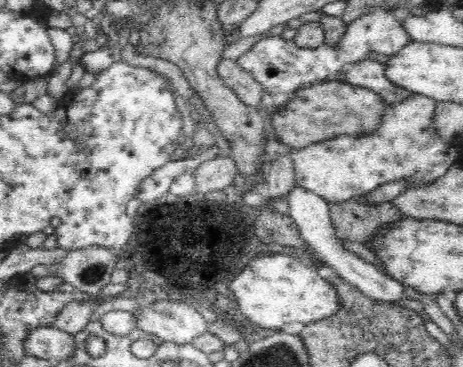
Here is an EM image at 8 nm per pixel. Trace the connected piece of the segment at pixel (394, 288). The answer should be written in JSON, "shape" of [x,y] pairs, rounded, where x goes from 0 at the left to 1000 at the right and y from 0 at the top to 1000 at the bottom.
{"shape":[[[641,496],[626,512],[618,537],[624,561],[624,591],[637,608],[637,619],[648,627],[652,651],[674,681],[680,681],[683,692],[689,692],[695,714],[713,722],[732,752],[810,820],[849,826],[853,817],[877,812],[875,796],[870,798],[870,774],[857,760],[836,752],[836,744],[819,728],[810,728],[810,722],[749,681],[732,657],[734,649],[724,638],[721,610],[713,594],[713,550],[695,542],[685,526],[641,504]]]}

